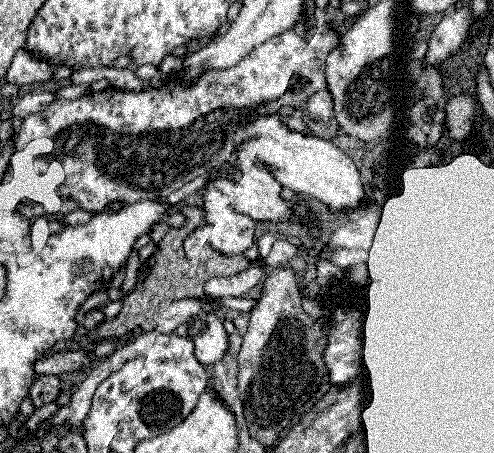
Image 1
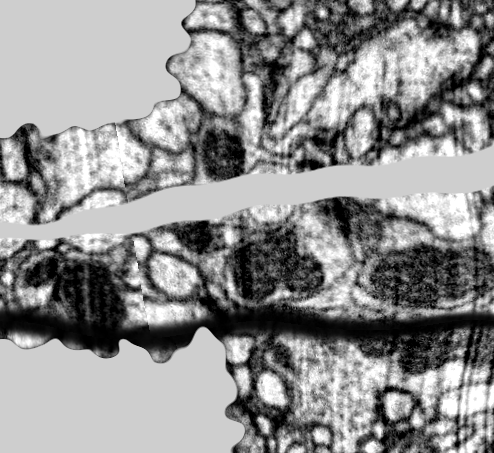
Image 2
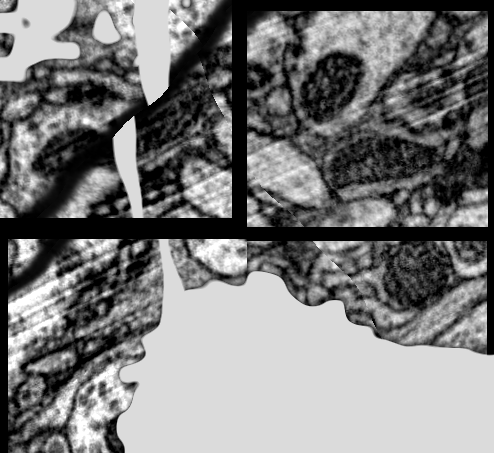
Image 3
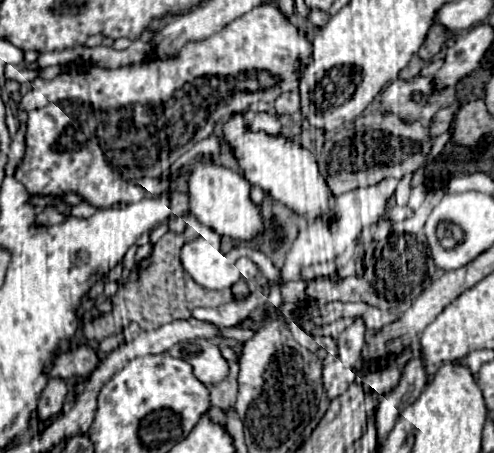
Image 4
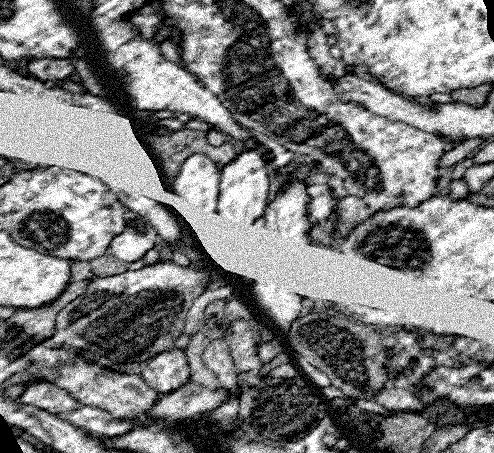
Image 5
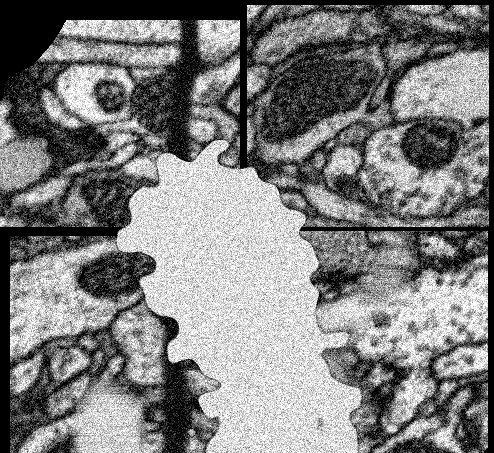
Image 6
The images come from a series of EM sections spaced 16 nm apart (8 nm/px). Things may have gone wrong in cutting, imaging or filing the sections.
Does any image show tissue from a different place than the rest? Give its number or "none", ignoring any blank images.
2

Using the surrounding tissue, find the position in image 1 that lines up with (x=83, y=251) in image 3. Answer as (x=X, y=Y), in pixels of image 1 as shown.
(x=96, y=259)

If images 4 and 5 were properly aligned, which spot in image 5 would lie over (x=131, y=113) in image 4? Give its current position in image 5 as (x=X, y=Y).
(x=275, y=79)

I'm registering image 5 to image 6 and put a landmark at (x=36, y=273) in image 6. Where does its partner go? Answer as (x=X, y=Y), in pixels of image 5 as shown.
(x=465, y=283)

